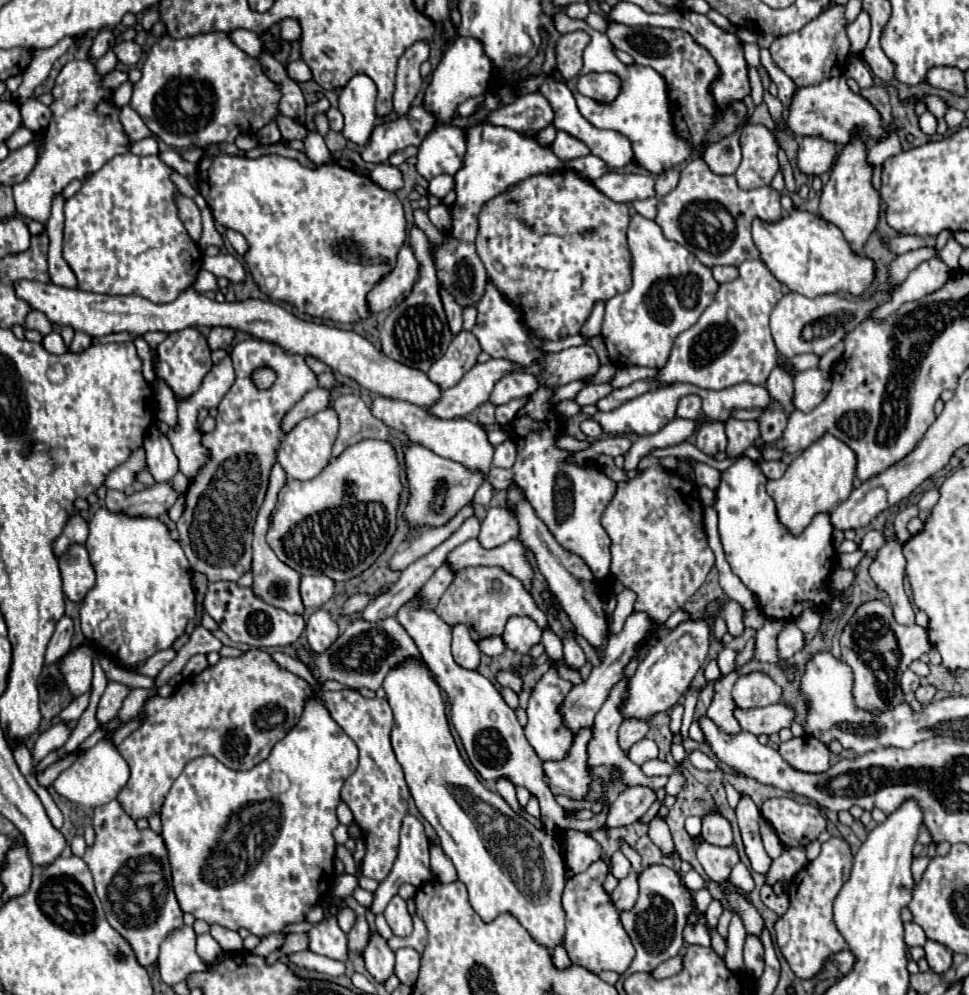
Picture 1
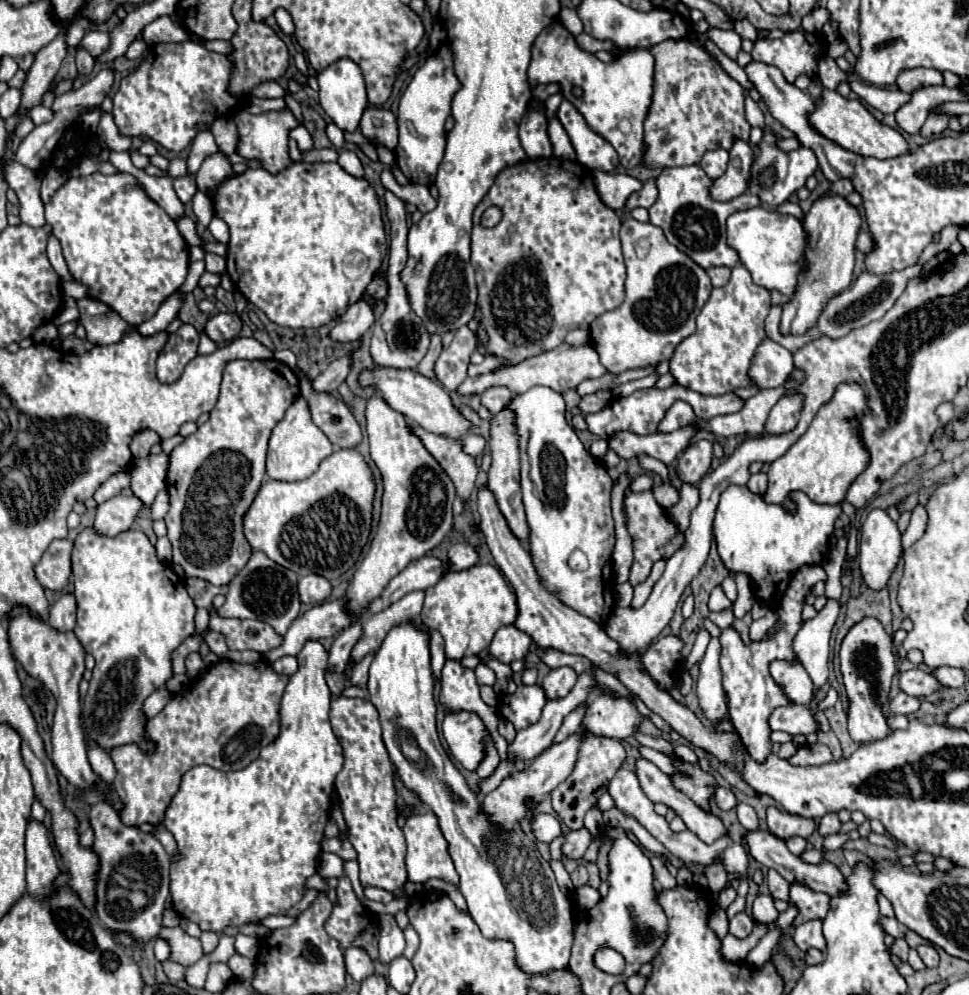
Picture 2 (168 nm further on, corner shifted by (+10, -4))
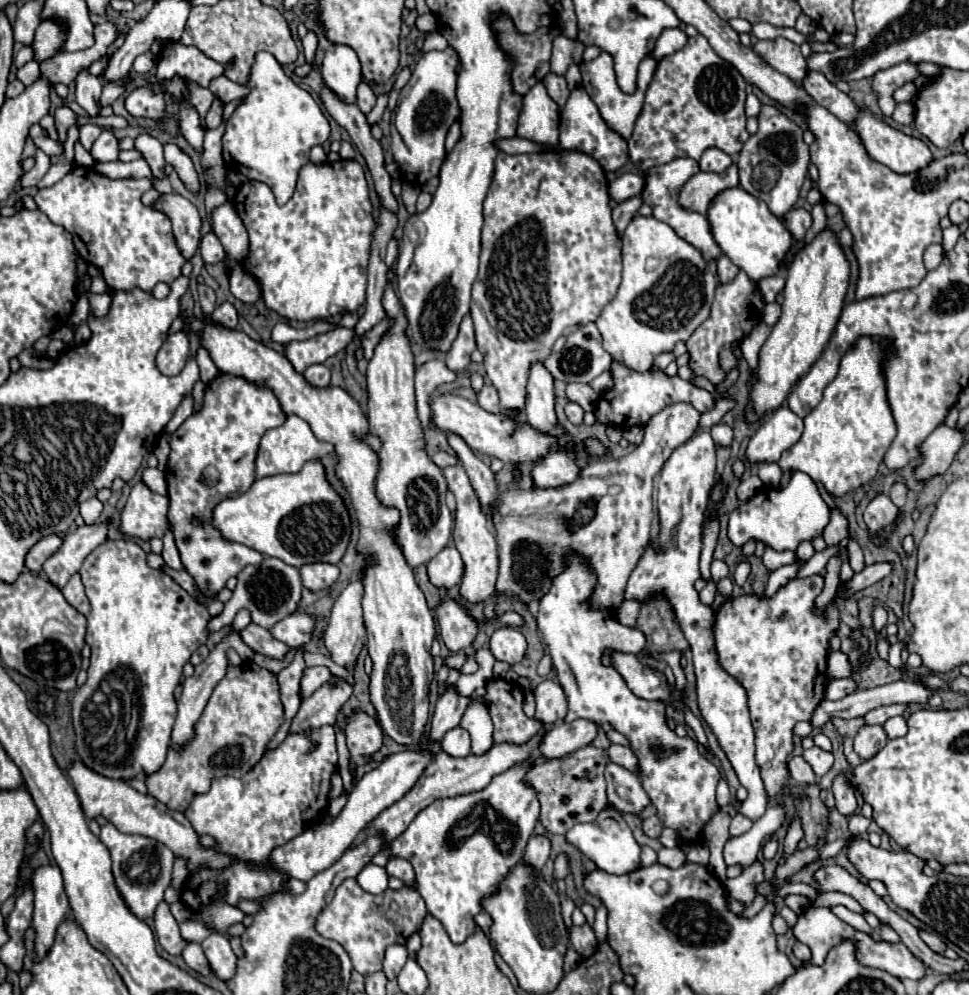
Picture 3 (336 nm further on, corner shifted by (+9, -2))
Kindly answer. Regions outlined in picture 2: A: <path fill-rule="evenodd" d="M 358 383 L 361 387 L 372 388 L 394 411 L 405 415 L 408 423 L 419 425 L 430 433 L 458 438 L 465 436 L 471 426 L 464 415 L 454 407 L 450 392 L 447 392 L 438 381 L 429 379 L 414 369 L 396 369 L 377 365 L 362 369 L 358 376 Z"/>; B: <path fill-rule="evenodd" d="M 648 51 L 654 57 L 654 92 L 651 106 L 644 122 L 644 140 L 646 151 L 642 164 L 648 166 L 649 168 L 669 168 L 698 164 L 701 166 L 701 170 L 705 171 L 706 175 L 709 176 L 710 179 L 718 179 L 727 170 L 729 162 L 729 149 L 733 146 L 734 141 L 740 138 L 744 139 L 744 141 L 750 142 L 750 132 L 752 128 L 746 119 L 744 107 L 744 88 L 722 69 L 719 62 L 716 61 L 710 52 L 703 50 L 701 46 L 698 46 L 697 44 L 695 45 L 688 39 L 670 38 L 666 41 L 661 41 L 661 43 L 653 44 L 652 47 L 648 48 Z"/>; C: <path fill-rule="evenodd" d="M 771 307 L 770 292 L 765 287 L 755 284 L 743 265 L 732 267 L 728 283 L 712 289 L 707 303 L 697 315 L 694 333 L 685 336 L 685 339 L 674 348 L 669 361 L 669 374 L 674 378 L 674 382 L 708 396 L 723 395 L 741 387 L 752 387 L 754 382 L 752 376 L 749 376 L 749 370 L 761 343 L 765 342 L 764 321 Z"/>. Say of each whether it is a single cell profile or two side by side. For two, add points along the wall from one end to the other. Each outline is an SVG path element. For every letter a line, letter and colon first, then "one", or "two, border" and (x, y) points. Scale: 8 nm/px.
A: one
B: two, border (728, 152), (724, 148), (709, 149), (700, 157), (698, 163)
C: one

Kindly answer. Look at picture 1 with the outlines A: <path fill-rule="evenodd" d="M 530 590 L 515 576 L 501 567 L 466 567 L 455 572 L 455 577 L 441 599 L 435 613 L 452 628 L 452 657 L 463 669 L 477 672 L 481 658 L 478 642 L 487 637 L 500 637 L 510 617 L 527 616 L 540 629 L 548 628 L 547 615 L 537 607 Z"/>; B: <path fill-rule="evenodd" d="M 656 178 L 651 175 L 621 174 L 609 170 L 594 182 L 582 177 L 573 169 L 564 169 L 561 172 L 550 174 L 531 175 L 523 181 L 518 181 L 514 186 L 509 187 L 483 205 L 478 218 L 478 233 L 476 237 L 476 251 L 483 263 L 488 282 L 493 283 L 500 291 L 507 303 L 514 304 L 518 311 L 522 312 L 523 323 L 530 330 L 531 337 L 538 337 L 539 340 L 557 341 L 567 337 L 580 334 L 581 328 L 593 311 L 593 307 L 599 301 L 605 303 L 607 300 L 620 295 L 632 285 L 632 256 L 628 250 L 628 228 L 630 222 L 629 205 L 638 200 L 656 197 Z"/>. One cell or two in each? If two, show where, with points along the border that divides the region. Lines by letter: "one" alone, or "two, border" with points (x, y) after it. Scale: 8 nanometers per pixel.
A: two, border (452, 628), (455, 624), (463, 624), (470, 636), (477, 642)
B: two, border (594, 182), (609, 198), (628, 205)

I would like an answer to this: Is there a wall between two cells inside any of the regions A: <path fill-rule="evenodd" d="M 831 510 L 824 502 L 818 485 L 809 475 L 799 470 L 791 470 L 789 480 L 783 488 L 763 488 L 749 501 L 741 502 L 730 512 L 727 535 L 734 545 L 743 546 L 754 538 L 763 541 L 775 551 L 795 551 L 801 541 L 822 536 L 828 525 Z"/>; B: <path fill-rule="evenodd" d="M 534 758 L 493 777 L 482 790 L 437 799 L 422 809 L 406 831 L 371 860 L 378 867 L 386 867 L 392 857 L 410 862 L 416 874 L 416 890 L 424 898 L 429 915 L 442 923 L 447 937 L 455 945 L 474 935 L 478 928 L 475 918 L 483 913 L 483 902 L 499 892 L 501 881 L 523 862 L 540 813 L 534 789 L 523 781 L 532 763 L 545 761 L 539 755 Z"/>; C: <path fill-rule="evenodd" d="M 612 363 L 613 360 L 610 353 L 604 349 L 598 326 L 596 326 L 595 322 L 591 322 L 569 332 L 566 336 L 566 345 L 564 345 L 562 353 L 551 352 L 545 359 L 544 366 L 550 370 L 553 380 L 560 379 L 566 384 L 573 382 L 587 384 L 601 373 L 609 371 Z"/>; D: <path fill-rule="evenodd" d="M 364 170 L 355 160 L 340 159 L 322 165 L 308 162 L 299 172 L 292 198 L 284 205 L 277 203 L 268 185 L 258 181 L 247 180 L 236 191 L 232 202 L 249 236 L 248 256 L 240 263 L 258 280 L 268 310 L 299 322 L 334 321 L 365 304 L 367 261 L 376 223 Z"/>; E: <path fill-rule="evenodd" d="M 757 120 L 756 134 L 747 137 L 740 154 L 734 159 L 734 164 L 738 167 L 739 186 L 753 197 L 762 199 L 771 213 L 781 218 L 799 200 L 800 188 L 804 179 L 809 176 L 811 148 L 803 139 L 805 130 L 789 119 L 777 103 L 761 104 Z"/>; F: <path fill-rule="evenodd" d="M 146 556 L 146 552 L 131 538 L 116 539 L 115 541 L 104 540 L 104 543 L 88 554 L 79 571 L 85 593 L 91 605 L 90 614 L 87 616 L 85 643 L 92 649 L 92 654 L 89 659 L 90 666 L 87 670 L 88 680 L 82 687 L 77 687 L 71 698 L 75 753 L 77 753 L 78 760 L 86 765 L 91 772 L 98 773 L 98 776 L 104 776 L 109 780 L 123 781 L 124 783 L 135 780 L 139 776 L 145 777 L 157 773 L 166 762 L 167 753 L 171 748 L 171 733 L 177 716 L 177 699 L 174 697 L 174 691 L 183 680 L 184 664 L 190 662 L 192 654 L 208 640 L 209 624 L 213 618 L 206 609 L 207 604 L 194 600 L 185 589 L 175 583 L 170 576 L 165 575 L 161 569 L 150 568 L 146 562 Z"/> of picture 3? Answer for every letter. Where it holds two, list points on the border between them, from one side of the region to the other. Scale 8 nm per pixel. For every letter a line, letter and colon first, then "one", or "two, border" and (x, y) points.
A: one
B: one
C: one
D: one
E: one
F: one

